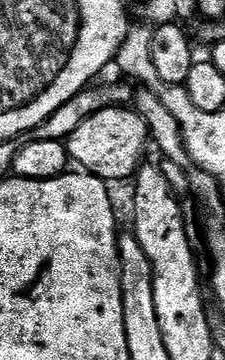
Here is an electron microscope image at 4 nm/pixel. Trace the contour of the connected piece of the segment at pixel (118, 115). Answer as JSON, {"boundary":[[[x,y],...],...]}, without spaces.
{"boundary":[[[130,107],[106,108],[81,122],[77,130],[68,136],[65,143],[67,154],[72,161],[75,160],[82,171],[88,172],[102,180],[127,179],[134,177],[141,167],[143,156],[143,143],[148,143],[147,123],[139,113]]]}

